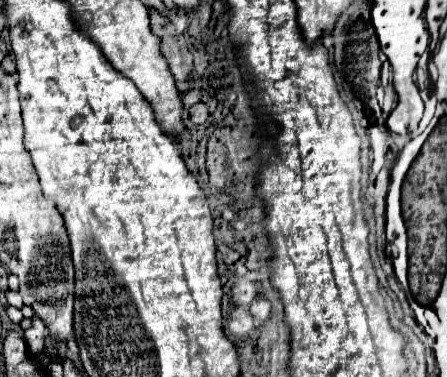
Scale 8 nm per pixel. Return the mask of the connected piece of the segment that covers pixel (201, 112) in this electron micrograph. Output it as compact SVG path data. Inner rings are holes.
M198 102L198 104L194 104L192 108L190 108L190 120L194 122L194 124L204 124L206 120L208 120L208 108L206 108L206 104L202 104L202 102Z

